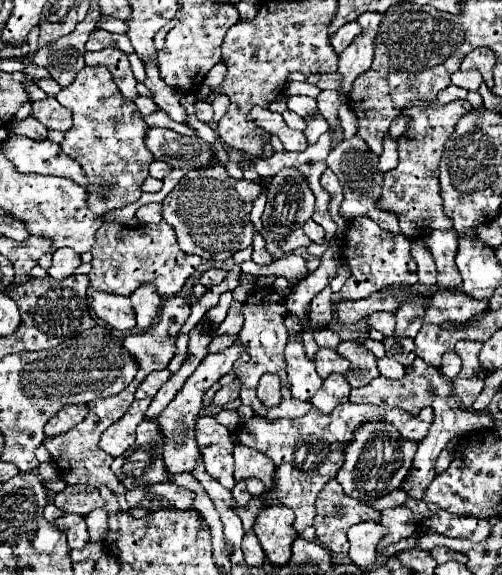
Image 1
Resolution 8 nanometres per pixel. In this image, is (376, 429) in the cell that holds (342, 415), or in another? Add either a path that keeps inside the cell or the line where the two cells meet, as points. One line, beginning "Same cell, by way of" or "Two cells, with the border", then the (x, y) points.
Two cells, with the border (351, 440), (357, 428), (360, 428), (361, 424), (369, 420), (383, 419), (386, 420), (386, 423), (391, 423), (396, 429)

